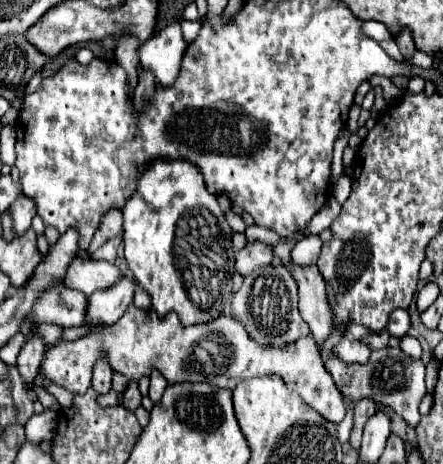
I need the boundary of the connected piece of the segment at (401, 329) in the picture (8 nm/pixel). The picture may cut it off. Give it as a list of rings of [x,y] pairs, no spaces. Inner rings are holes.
[[[393,310],[391,318],[389,318],[389,324],[387,324],[387,332],[391,336],[401,338],[403,334],[407,334],[409,328],[411,328],[411,320],[409,320],[407,310]]]

